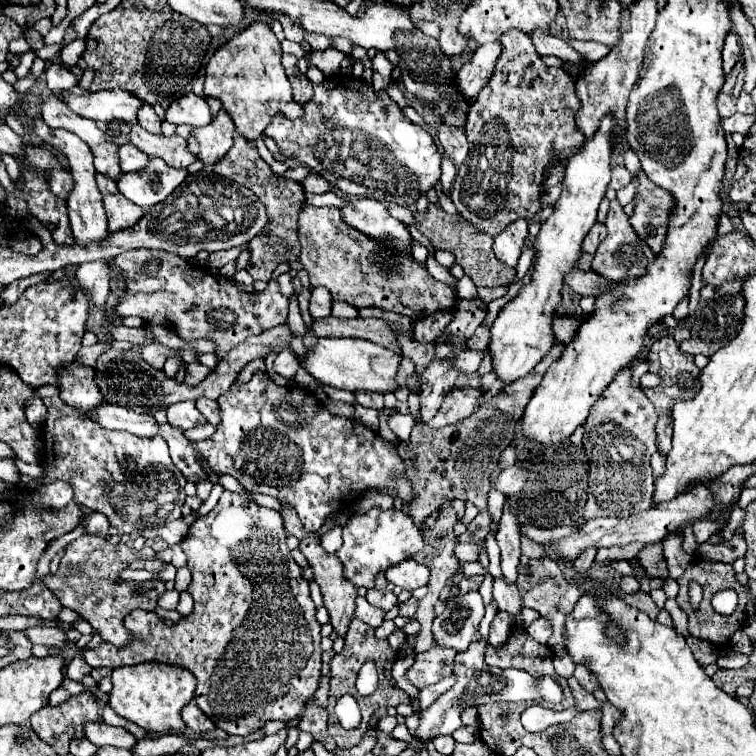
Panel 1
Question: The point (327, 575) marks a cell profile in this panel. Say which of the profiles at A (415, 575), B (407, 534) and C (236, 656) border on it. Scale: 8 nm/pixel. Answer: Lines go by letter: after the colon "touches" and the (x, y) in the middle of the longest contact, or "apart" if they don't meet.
A: apart
B: touches (344, 571)
C: touches (282, 522)

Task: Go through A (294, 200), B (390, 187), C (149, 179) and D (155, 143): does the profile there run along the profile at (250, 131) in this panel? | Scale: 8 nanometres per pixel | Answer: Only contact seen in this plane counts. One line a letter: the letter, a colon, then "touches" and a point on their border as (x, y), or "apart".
A: touches (245, 137)
B: touches (285, 116)
C: apart
D: apart

